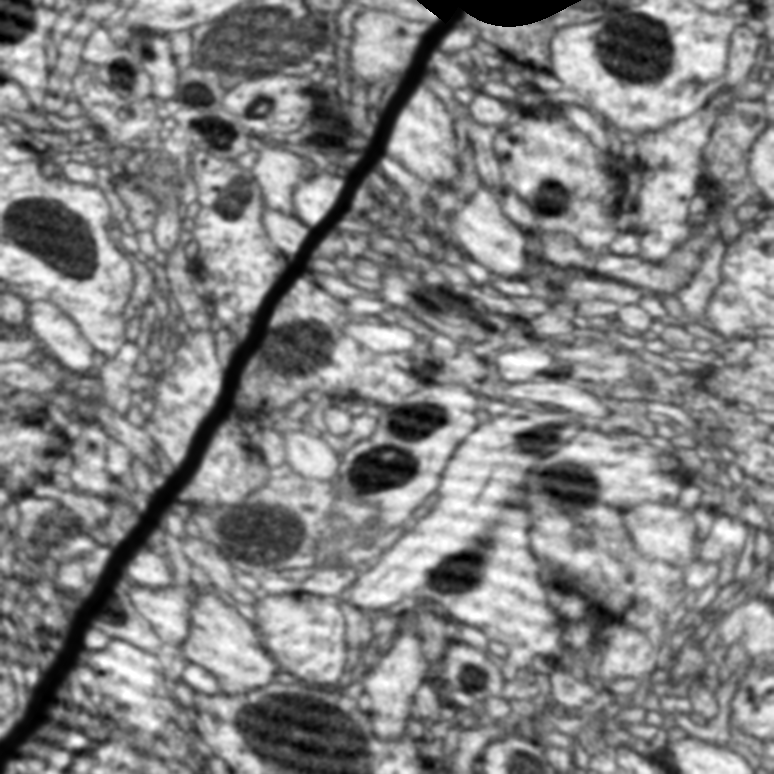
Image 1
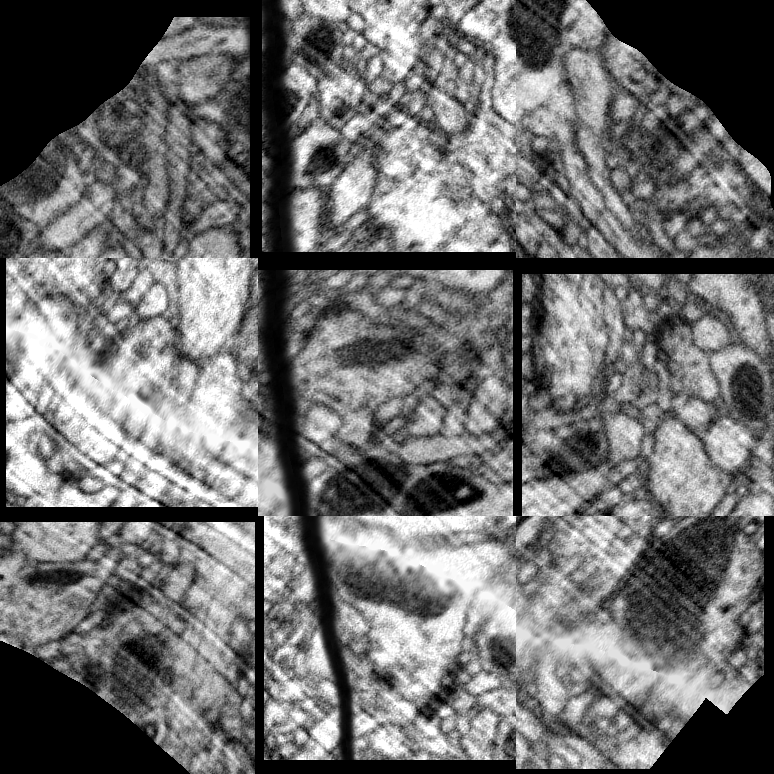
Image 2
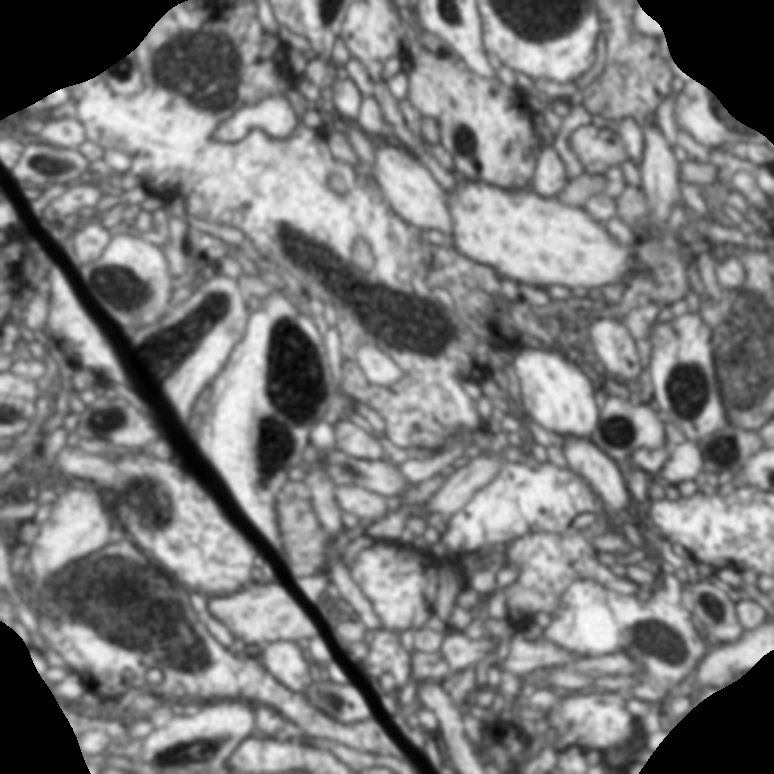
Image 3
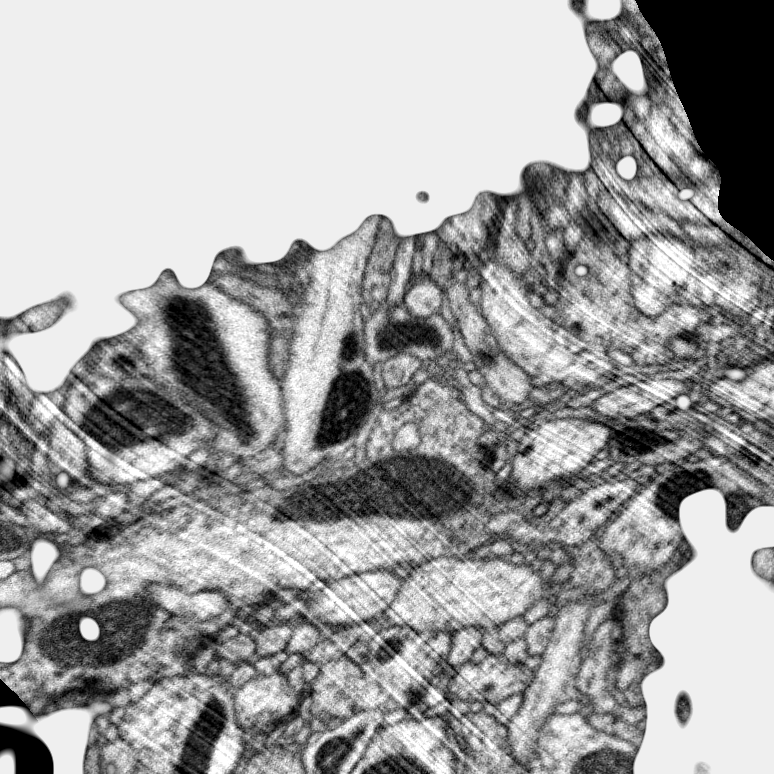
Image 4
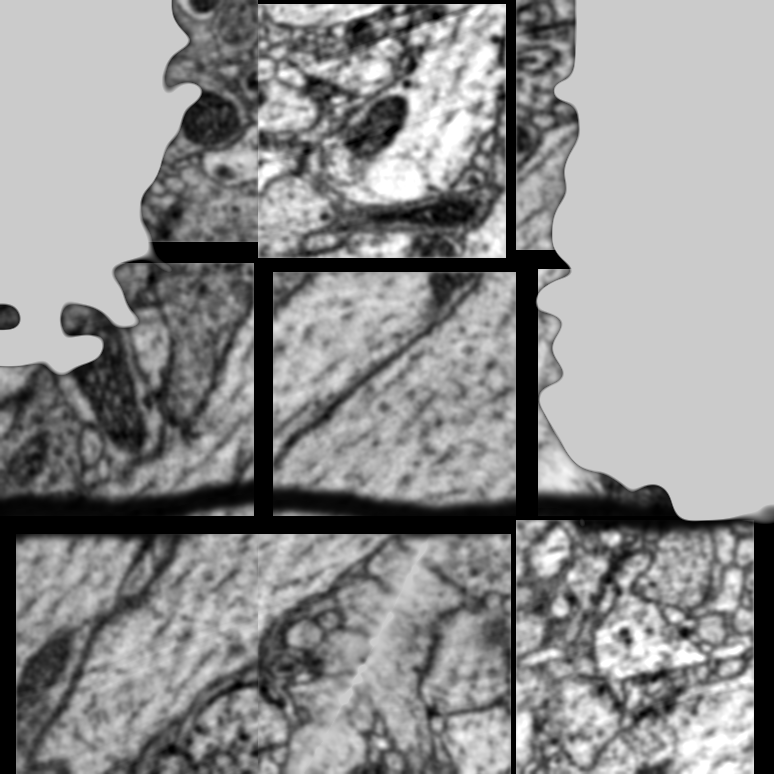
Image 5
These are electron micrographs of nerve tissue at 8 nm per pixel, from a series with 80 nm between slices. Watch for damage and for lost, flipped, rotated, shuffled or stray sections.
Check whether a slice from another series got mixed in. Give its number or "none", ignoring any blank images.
5

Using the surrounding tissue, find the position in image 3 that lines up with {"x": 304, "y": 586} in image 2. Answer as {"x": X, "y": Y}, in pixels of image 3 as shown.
{"x": 198, "y": 235}

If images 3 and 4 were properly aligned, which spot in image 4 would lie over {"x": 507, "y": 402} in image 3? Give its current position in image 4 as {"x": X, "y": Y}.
{"x": 511, "y": 438}

